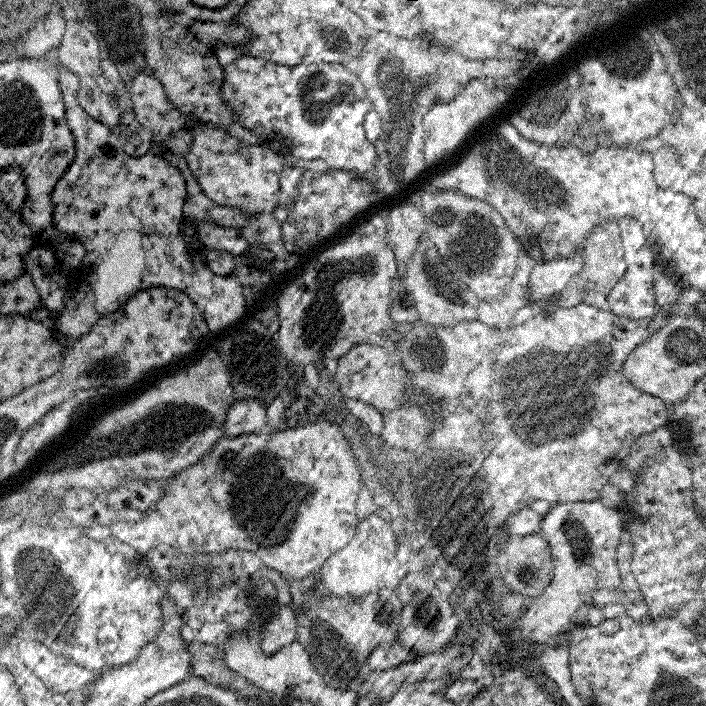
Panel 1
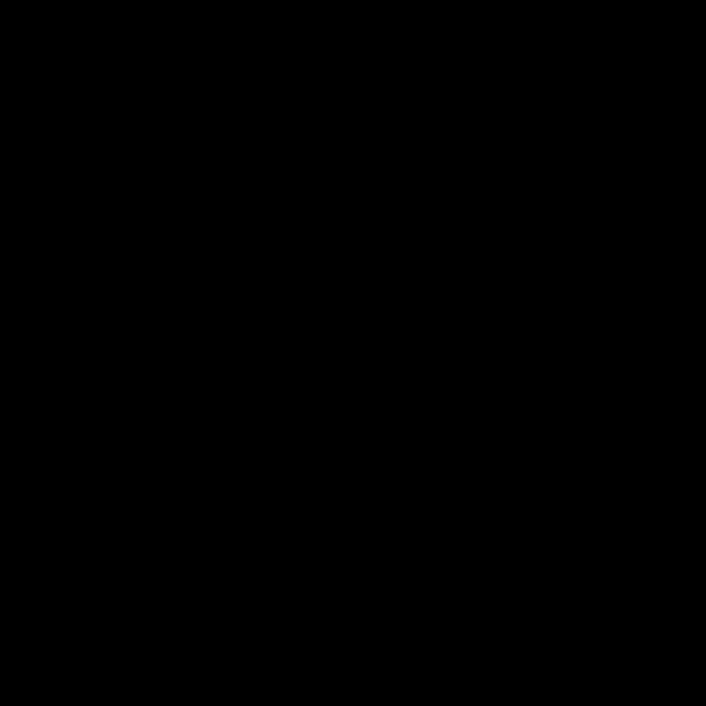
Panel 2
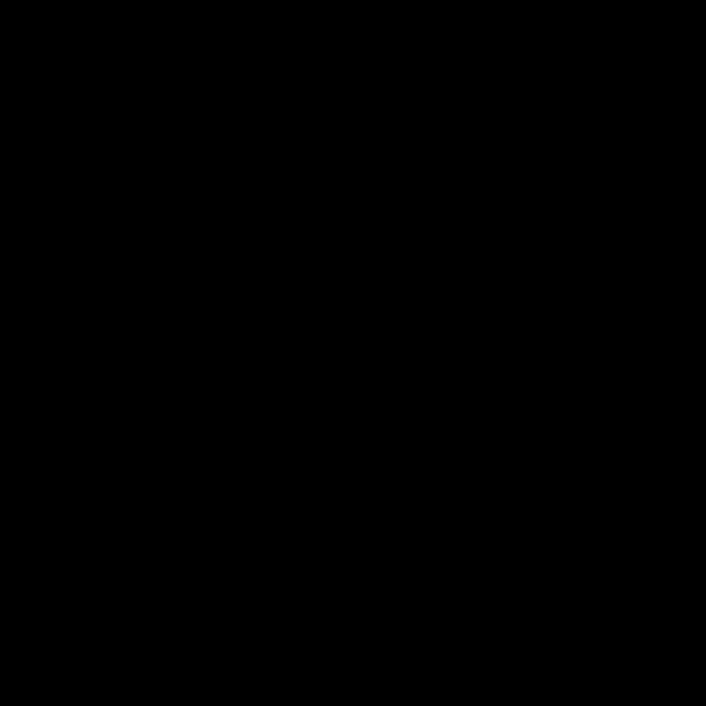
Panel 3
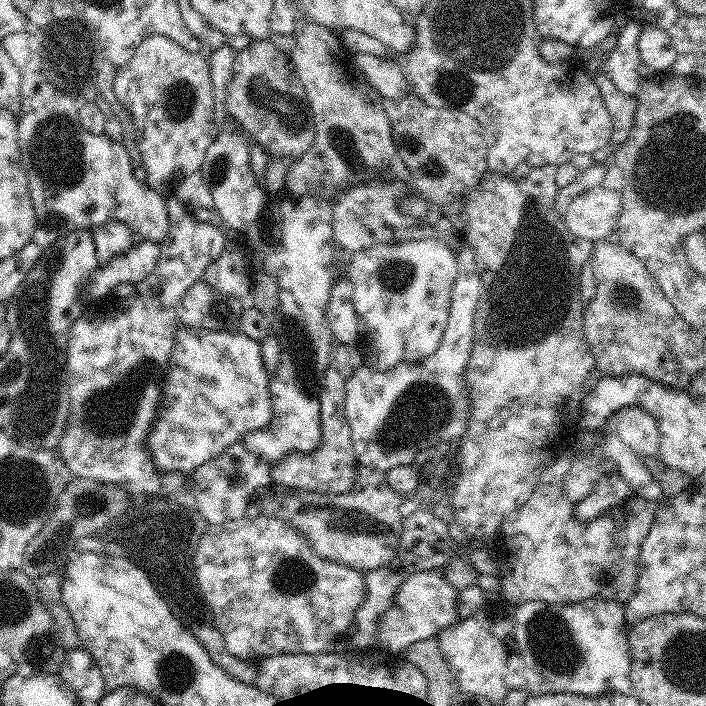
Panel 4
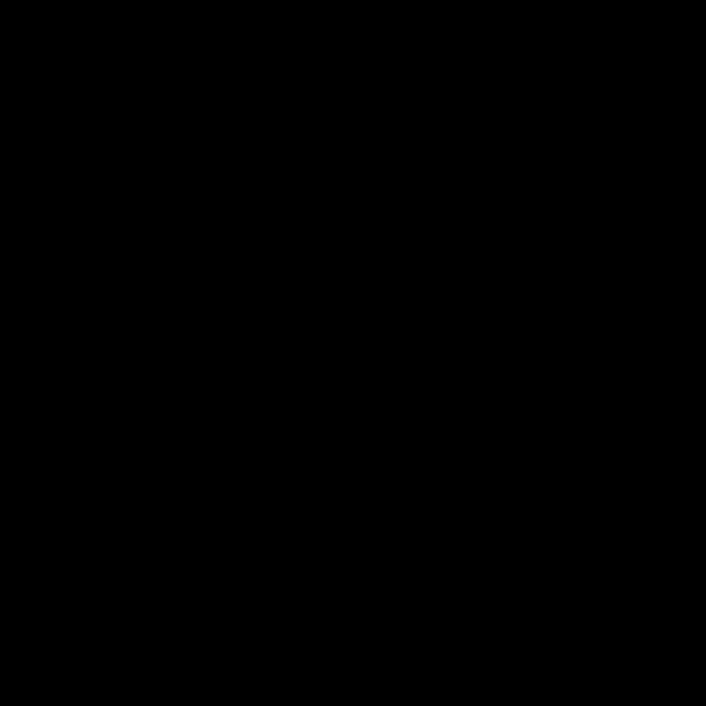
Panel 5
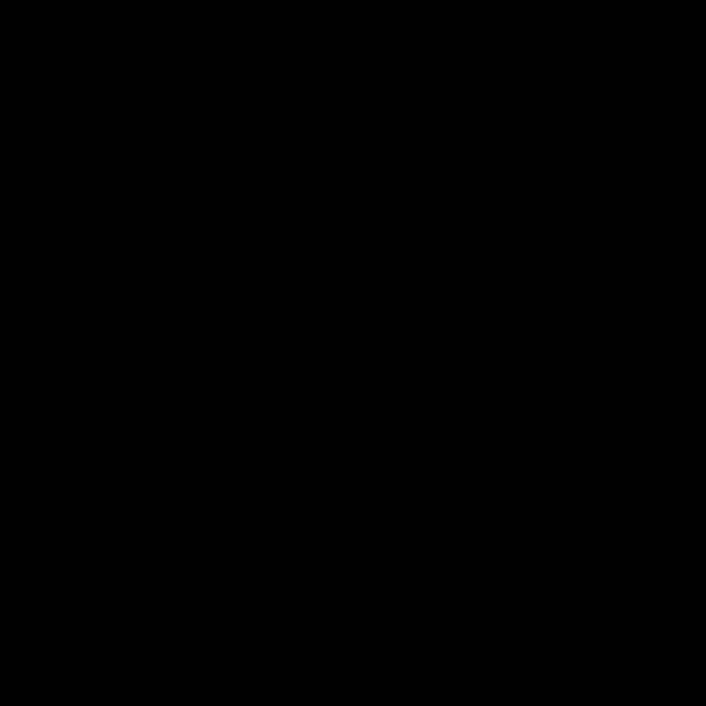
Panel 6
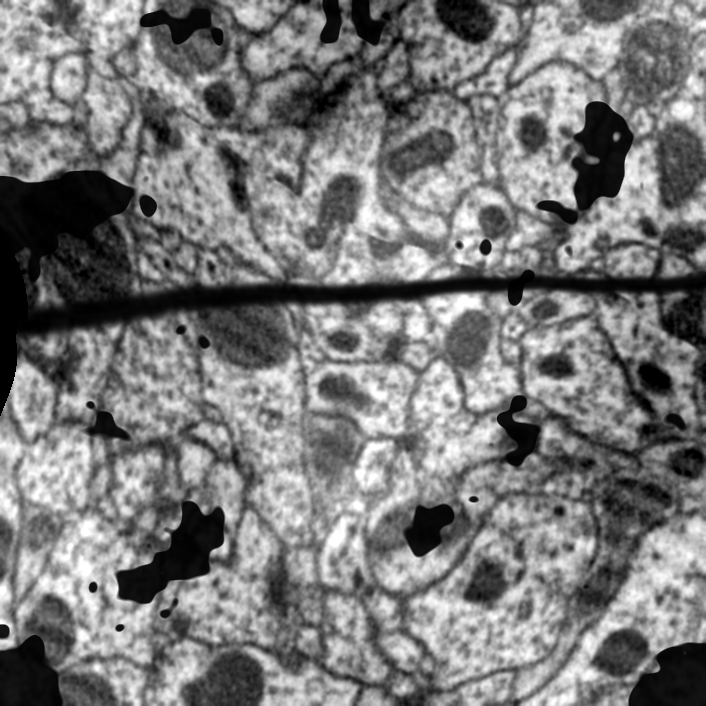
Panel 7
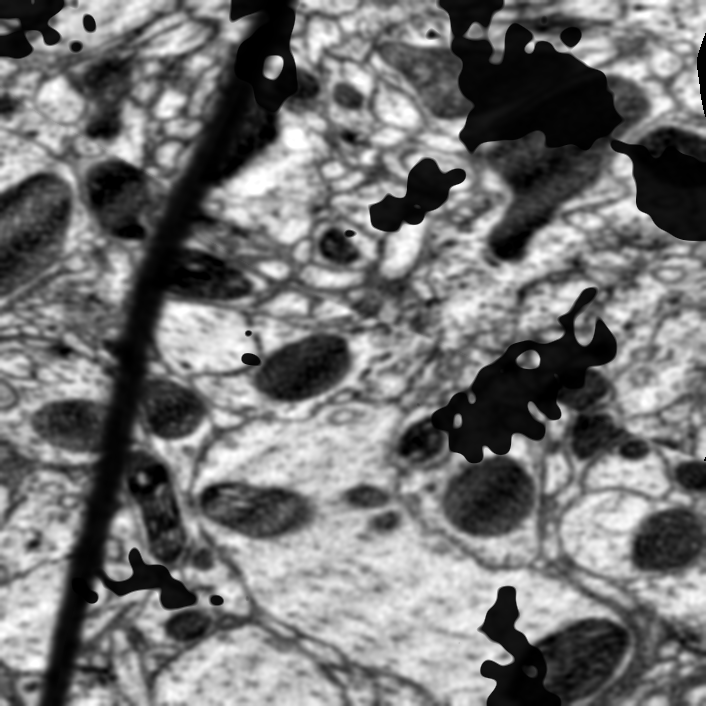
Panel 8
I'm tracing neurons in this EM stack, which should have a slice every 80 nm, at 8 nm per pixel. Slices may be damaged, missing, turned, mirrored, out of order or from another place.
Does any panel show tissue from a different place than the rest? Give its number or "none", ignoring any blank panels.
8

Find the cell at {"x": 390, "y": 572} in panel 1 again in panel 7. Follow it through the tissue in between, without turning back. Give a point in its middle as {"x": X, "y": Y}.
{"x": 372, "y": 470}

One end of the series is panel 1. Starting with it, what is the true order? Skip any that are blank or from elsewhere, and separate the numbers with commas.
1, 7, 4

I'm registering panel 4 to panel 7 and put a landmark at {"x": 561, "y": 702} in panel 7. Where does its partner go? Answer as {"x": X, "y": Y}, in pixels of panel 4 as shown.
{"x": 225, "y": 705}

